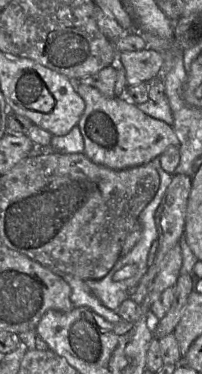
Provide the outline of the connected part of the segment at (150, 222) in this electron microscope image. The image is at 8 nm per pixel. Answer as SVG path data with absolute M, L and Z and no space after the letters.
M160 157L155 158L150 162L152 166L157 171L160 178L159 188L154 196L154 198L149 202L149 204L143 209L139 216L139 223L141 225L141 238L136 243L136 245L131 249L131 251L115 263L113 268L109 273L99 280L86 280L87 286L90 288L91 292L101 301L101 303L108 309L116 311L120 304L128 299L131 295L132 290L138 285L141 278L148 271L148 254L151 245L154 241L158 239L158 232L155 225L155 212L159 207L165 192L172 180L173 174L168 174L161 168Z

